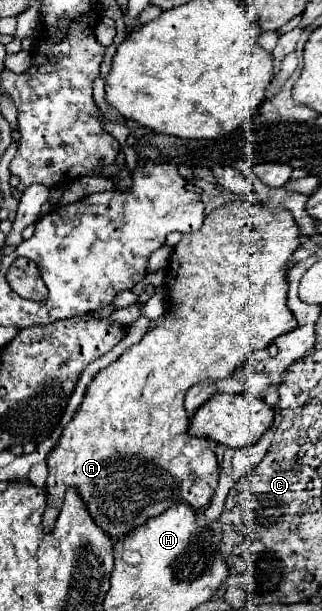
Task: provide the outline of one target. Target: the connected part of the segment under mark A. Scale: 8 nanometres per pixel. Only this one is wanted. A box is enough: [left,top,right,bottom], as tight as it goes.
[44,199,300,543]

